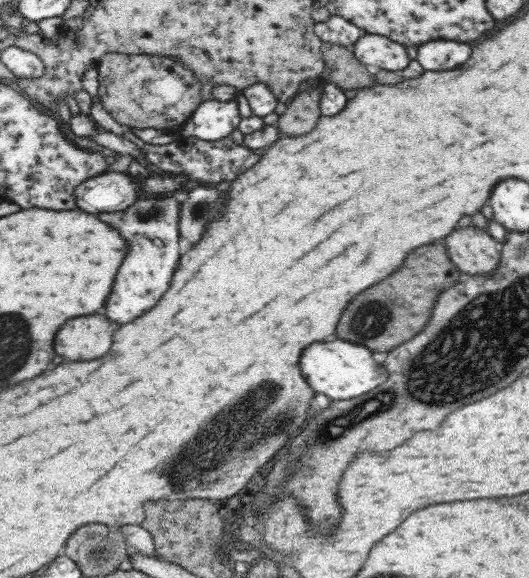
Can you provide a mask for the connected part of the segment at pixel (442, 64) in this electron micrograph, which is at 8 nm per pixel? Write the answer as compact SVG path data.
M431 41L419 47L419 63L427 71L449 71L461 67L471 55L467 43L457 41Z

